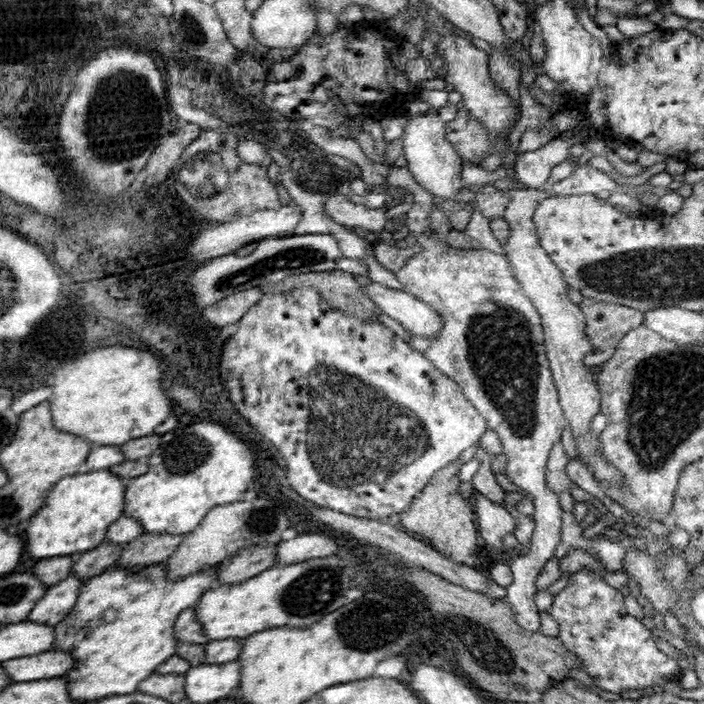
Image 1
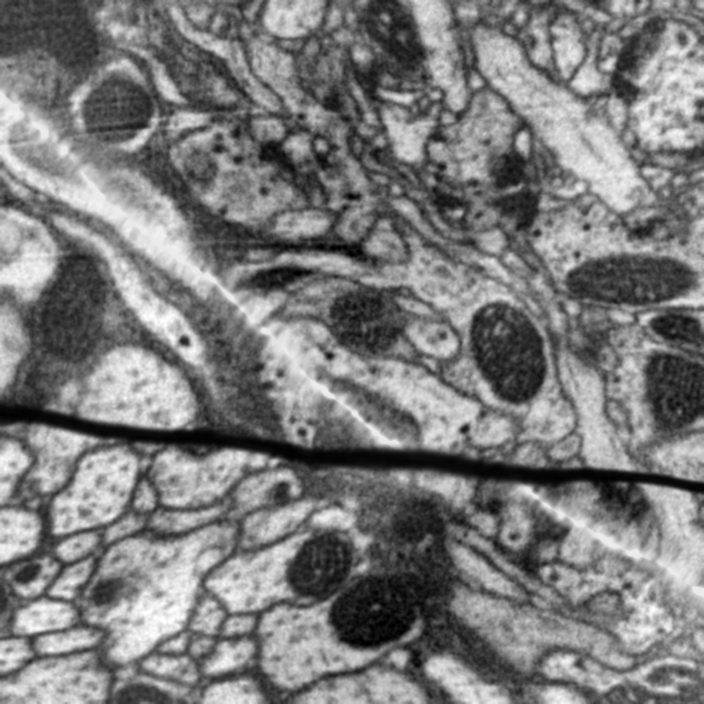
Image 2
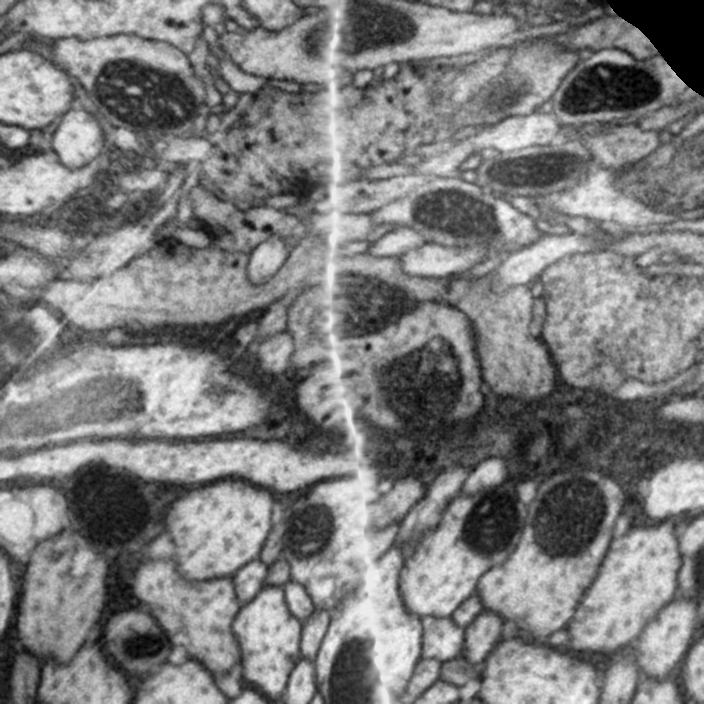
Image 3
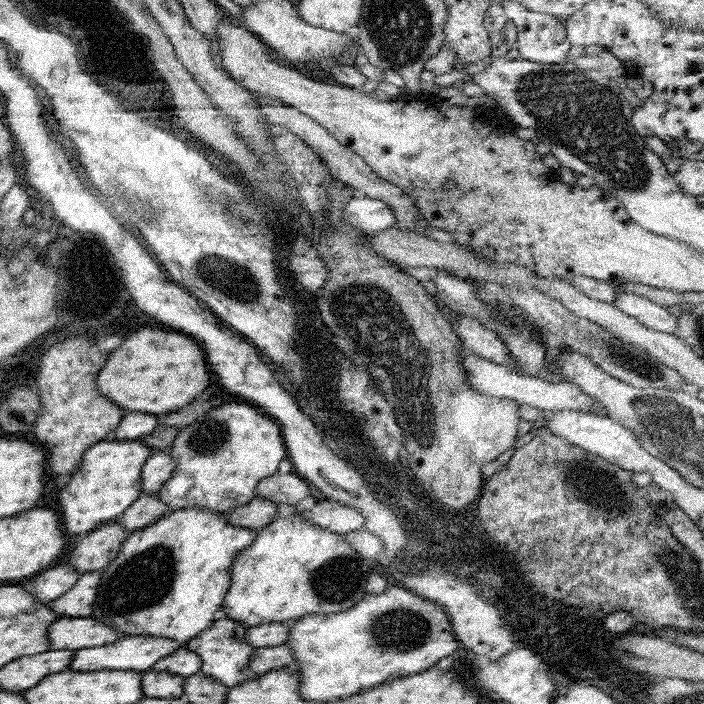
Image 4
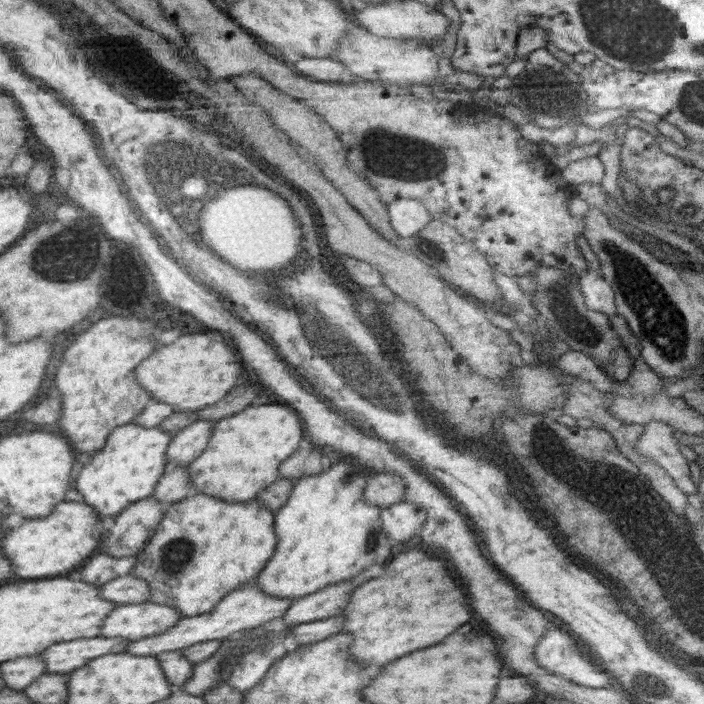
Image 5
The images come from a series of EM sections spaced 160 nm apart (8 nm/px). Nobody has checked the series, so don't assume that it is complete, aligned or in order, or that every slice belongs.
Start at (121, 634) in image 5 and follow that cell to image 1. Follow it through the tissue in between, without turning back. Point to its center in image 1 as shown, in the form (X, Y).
(24, 639)

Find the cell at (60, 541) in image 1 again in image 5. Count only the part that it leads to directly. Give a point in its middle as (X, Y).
(128, 470)

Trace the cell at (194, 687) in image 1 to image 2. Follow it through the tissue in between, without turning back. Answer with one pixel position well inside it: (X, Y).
(229, 656)

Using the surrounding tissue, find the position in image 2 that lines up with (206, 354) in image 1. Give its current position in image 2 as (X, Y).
(213, 365)

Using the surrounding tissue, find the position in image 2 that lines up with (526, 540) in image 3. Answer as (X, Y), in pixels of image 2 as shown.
(341, 592)

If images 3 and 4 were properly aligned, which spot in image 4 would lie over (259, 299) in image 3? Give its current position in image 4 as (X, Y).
(311, 234)

